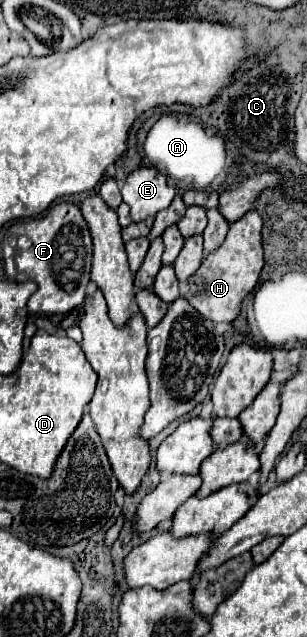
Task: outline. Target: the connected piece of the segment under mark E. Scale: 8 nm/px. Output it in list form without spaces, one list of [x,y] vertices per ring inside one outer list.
[[[139,168],[127,176],[121,194],[131,208],[133,222],[139,222],[165,210],[175,198],[177,188],[157,168]]]

